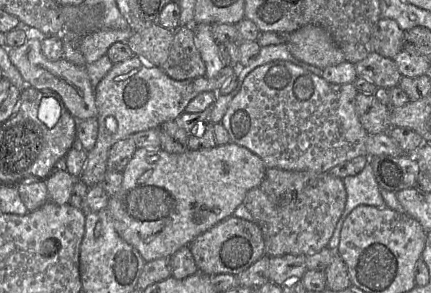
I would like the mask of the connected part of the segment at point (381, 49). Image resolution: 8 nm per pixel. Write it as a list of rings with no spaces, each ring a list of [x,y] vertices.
[[[380,18],[370,38],[372,52],[394,59],[403,50],[404,33],[395,20]]]

